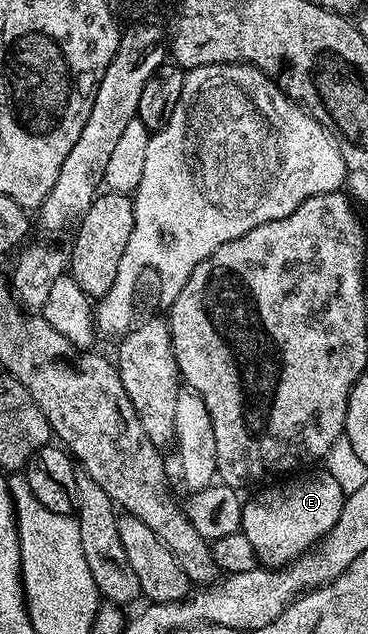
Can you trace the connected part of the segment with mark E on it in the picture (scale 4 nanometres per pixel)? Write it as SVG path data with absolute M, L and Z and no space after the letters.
M326 469L304 478L291 478L276 486L267 486L260 494L243 503L241 532L253 544L256 559L264 567L282 568L307 553L328 534L341 516L344 492Z

